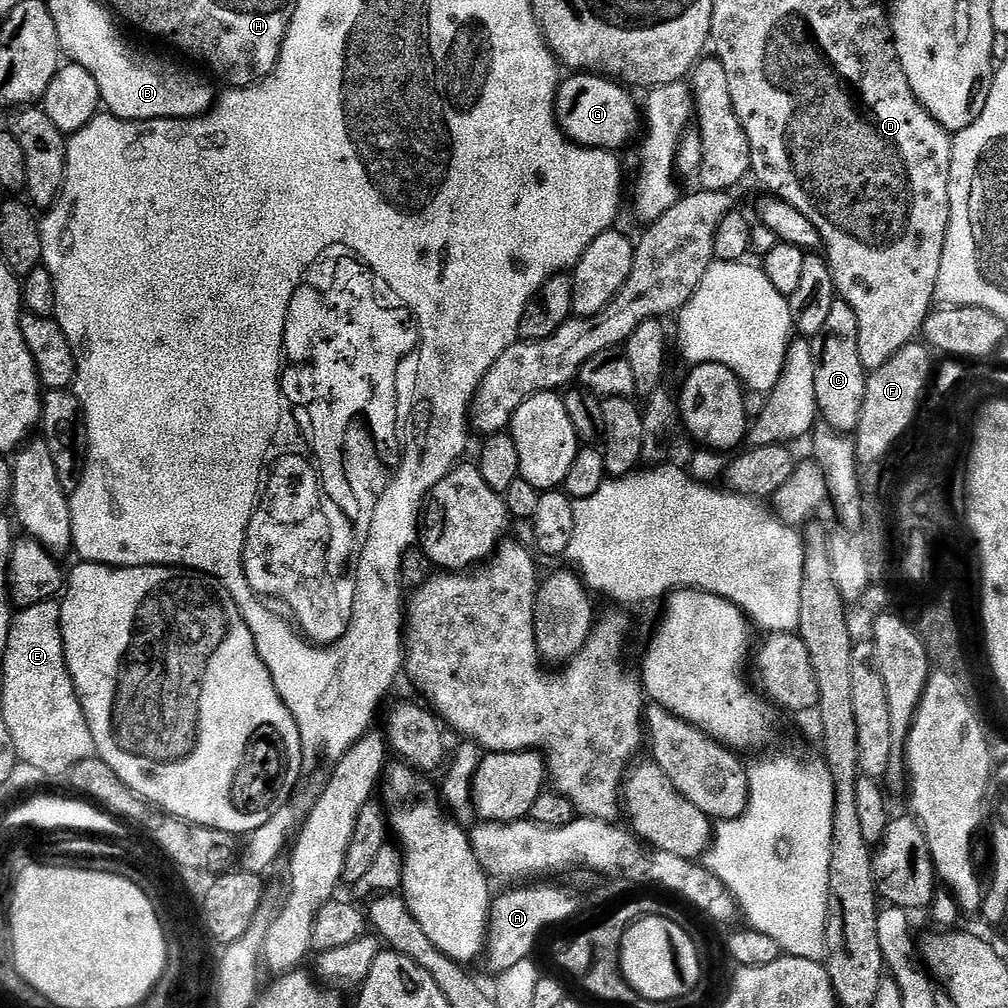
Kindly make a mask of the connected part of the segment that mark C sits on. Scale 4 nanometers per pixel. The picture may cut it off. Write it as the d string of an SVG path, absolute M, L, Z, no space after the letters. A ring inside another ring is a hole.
M836 299L830 306L830 314L826 317L824 331L818 337L818 347L815 349L814 385L819 408L819 419L827 427L841 433L852 434L860 427L860 415L864 409L864 395L868 377L862 366L862 358L858 358L858 318L854 310L844 300Z

